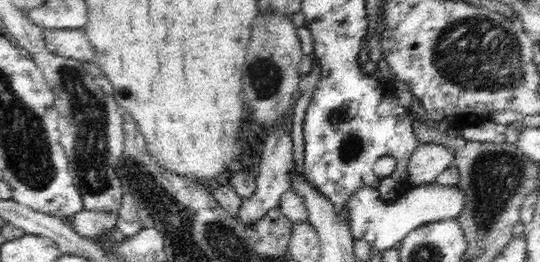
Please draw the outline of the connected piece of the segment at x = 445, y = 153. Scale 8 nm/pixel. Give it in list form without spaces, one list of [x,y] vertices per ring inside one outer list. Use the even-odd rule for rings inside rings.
[[[436,143],[418,145],[407,164],[408,180],[415,187],[433,184],[453,164],[454,154],[449,148]]]

